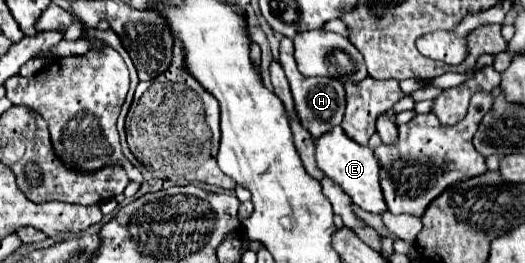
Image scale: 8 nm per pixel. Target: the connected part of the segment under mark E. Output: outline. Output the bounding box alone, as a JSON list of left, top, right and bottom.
[315,126,387,214]

